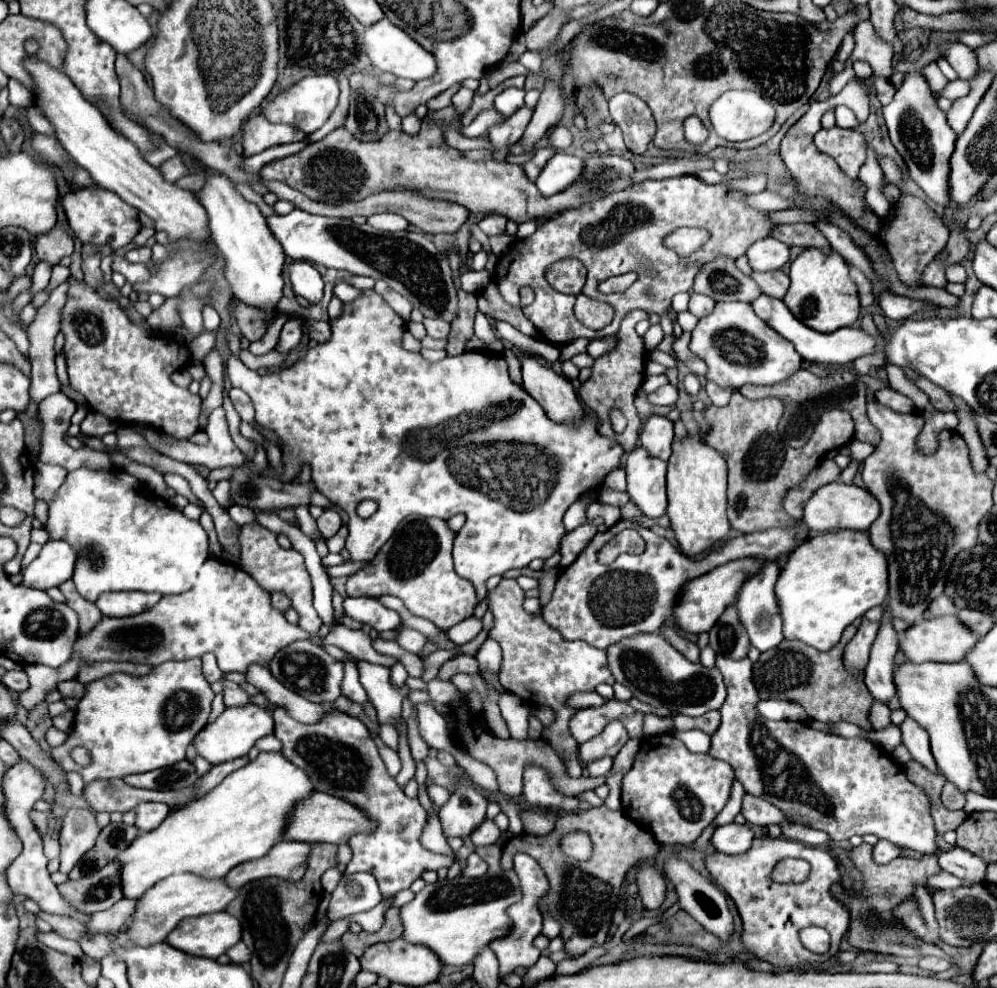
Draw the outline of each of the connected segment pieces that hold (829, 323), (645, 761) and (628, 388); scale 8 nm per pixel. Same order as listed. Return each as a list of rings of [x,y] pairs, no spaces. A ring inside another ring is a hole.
[[[815,247],[805,249],[791,263],[791,287],[783,297],[787,309],[807,327],[819,333],[833,333],[841,327],[853,325],[859,317],[859,295],[855,283],[849,279],[847,261],[831,251],[829,255],[821,253]]]
[[[673,733],[643,737],[641,747],[633,759],[633,767],[623,777],[621,811],[629,817],[629,811],[633,809],[631,811],[633,819],[639,825],[643,825],[645,829],[649,829],[661,845],[677,845],[677,843],[691,845],[701,835],[701,831],[721,813],[721,809],[729,801],[733,779],[735,779],[735,773],[729,763],[715,759],[707,753],[691,753],[683,745],[683,741],[677,739]]]
[[[635,309],[635,311],[629,311],[627,315],[625,315],[625,319],[621,321],[621,327],[619,327],[619,333],[617,333],[617,343],[615,343],[615,349],[613,351],[609,351],[609,353],[605,353],[605,355],[601,355],[599,359],[595,359],[595,365],[591,367],[591,377],[581,385],[581,389],[579,389],[579,395],[581,395],[581,399],[583,399],[583,403],[591,409],[591,411],[595,411],[595,415],[597,415],[597,419],[599,419],[599,431],[601,431],[601,435],[607,435],[607,437],[613,437],[615,441],[619,441],[621,445],[623,445],[623,449],[625,449],[625,453],[631,453],[635,447],[637,447],[637,429],[639,429],[639,417],[637,417],[637,411],[635,411],[635,405],[633,405],[633,399],[635,399],[635,393],[637,393],[637,389],[641,387],[641,383],[643,383],[643,377],[645,377],[645,357],[647,357],[647,353],[645,353],[645,341],[643,341],[643,337],[639,337],[637,333],[635,333],[635,325],[637,325],[637,321],[641,321],[641,319],[647,319],[647,313],[645,311],[639,311],[639,309]],[[611,407],[619,407],[623,413],[625,413],[625,417],[627,417],[627,421],[629,421],[629,425],[627,425],[627,429],[623,431],[623,433],[615,433],[613,429],[611,429],[611,423],[609,423],[609,409]]]

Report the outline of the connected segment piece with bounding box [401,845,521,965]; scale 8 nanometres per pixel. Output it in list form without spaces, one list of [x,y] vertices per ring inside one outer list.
[[[477,847],[477,853],[485,853],[489,865],[487,875],[479,879],[455,877],[437,883],[427,883],[413,901],[401,907],[403,939],[407,943],[429,947],[443,965],[467,965],[479,953],[479,947],[507,935],[511,921],[507,919],[507,907],[521,899],[519,881],[515,871],[499,871],[501,847]]]

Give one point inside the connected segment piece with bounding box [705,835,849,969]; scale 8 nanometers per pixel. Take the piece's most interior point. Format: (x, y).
(773, 913)

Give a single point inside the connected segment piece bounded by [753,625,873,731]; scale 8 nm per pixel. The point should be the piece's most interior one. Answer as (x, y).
(793, 671)

